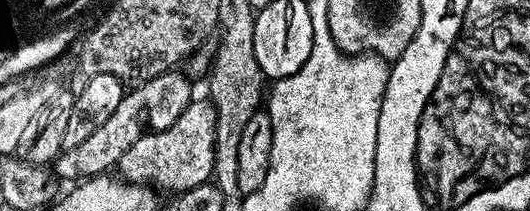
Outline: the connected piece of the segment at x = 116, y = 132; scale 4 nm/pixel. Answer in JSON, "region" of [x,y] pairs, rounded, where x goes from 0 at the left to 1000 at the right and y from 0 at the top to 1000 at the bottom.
{"region":[[[315,341],[294,360],[287,379],[255,403],[232,441],[219,531],[166,645],[166,664],[143,682],[143,701],[119,711],[98,773],[104,829],[117,844],[140,844],[138,853],[160,853],[179,844],[183,825],[198,825],[221,791],[226,739],[264,664],[268,635],[279,635],[287,616],[308,616],[332,578],[332,550],[347,531],[347,512],[362,479],[358,445],[360,374],[349,346]]]}

